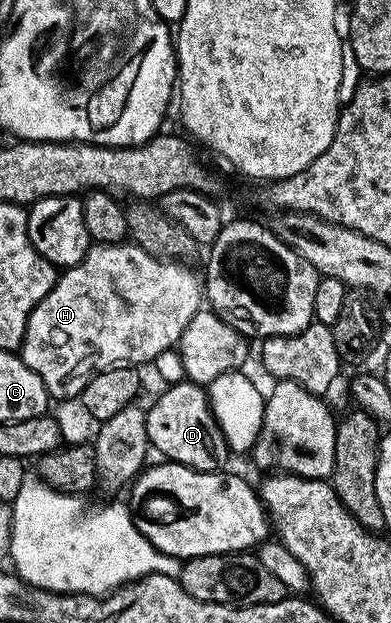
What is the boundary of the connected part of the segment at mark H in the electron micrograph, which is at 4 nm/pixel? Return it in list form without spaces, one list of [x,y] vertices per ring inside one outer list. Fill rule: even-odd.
[[[129,240],[119,243],[90,245],[89,251],[83,256],[83,260],[79,264],[68,267],[58,277],[56,284],[51,288],[51,292],[47,292],[47,296],[43,296],[43,300],[39,300],[39,304],[31,312],[31,316],[25,325],[25,335],[23,336],[19,357],[27,364],[27,368],[31,368],[31,372],[35,372],[43,380],[50,399],[76,399],[83,392],[86,384],[99,372],[109,370],[112,366],[140,367],[142,365],[141,362],[152,363],[163,352],[174,349],[180,343],[183,336],[183,328],[187,328],[187,324],[191,324],[191,316],[195,316],[203,306],[202,279],[199,277],[198,271],[196,274],[195,271],[188,270],[185,266],[188,265],[182,264],[177,260],[166,260],[151,256],[147,252],[143,252],[143,248],[134,246],[132,241]]]

